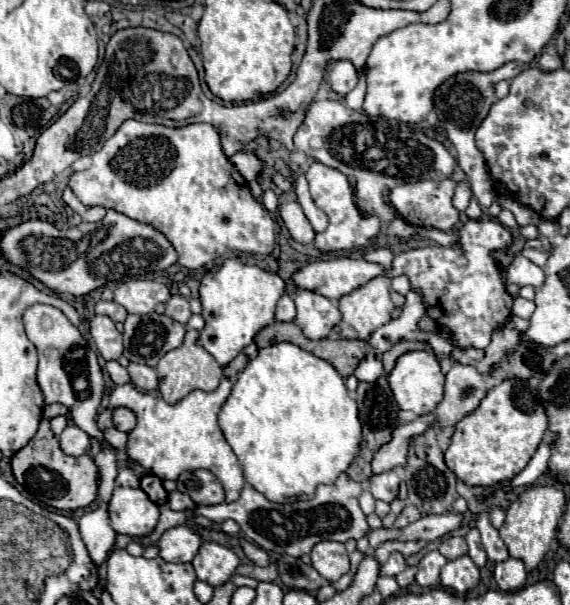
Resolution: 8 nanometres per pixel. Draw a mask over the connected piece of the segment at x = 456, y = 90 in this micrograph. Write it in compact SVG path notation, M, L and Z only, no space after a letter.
M506 62L498 70L486 72L486 74L482 74L482 72L464 72L464 74L456 74L456 76L448 78L448 82L444 82L434 94L436 114L438 114L440 122L444 124L448 140L458 150L458 164L466 172L470 188L472 188L472 194L478 198L482 208L488 208L494 202L496 192L494 192L492 178L488 178L488 168L484 166L484 156L480 154L480 150L476 150L474 130L484 120L484 114L488 114L492 102L496 102L494 84L500 82L500 80L510 80L516 74L520 74L520 66L516 62Z

